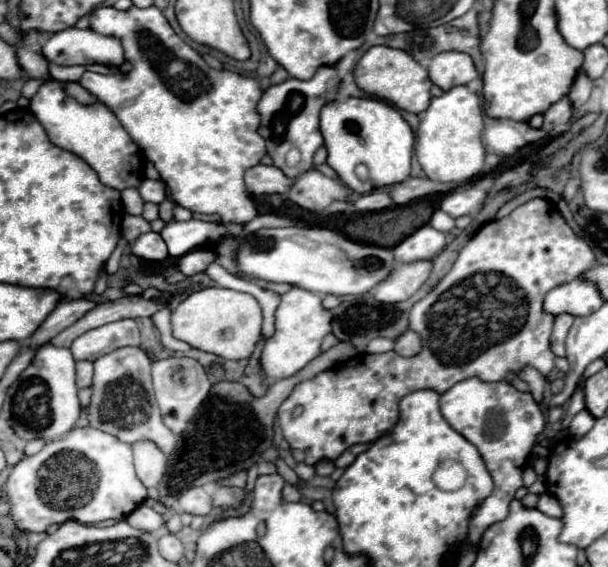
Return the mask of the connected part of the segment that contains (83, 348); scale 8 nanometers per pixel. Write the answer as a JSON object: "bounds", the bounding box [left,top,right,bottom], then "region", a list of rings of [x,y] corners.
{"bounds":[71,319,139,361],"region":[[[121,319],[115,323],[105,323],[71,343],[71,353],[77,361],[95,361],[101,355],[107,355],[125,345],[139,345],[139,327],[135,319]]]}

